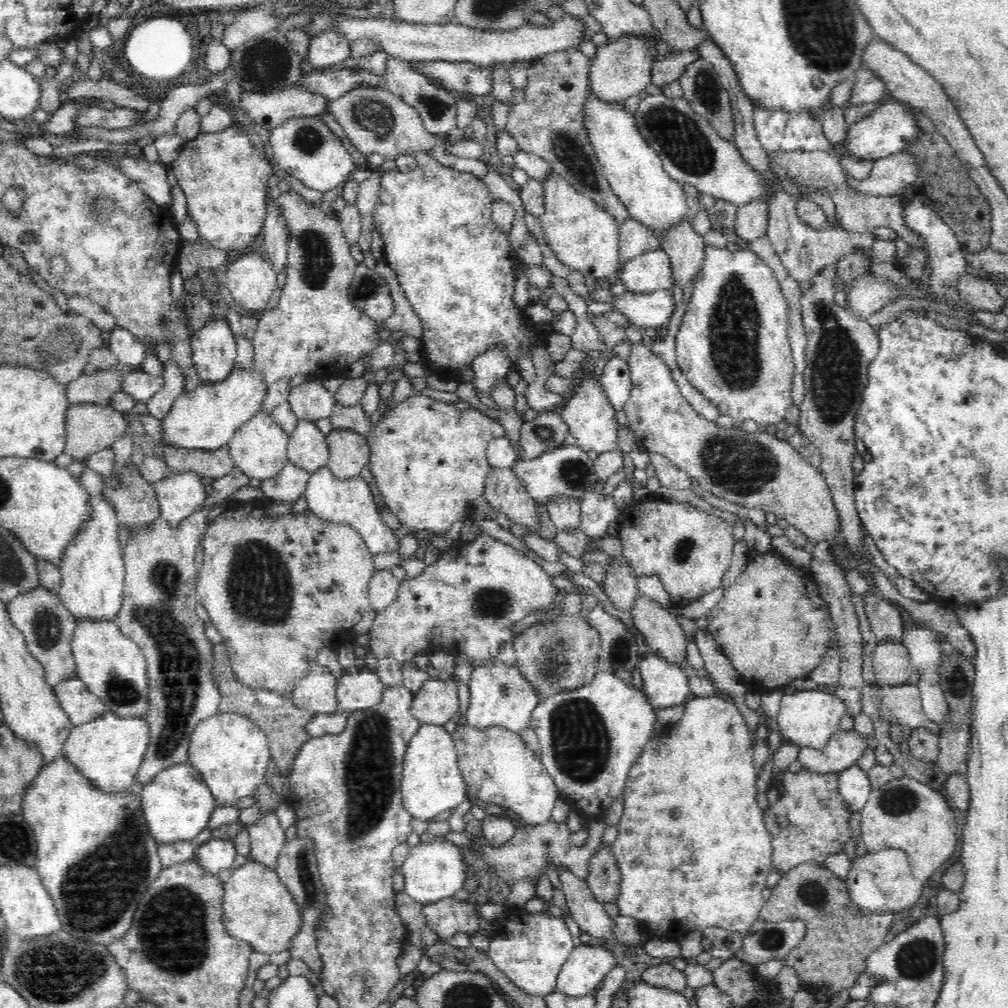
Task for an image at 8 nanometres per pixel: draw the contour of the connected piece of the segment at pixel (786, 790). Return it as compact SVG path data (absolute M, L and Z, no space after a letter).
M802 768L797 773L786 771L781 782L781 795L775 792L770 806L764 811L766 830L772 841L772 866L781 875L785 875L798 864L815 862L824 865L830 854L844 853L844 844L852 838L850 829L850 810L842 805L839 793L838 773L815 773Z

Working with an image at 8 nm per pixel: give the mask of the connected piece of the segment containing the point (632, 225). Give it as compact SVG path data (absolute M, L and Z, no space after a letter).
M626 219L619 230L619 261L626 262L645 252L660 249L660 237L637 220Z

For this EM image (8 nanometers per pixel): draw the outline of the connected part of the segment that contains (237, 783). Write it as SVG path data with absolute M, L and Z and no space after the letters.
M216 714L201 720L190 737L188 761L200 772L216 801L217 807L233 806L244 796L252 796L264 781L268 761L271 757L270 740L252 719L238 714Z

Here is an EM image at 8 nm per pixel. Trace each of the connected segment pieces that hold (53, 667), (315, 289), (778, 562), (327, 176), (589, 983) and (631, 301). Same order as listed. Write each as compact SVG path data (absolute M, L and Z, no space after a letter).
M38 585L32 591L23 592L7 604L10 621L22 633L30 654L38 659L45 670L48 684L54 688L66 679L76 677L77 668L72 654L72 639L76 628L74 615L62 603L59 593Z
M295 191L282 192L276 200L276 209L282 209L282 215L288 223L288 230L290 234L290 243L288 244L287 252L287 277L285 279L285 285L281 290L280 299L278 305L269 310L264 309L259 312L259 323L258 328L256 329L255 335L253 336L253 345L254 345L254 358L253 366L254 369L258 369L262 373L262 380L266 381L266 385L272 384L280 379L291 379L296 376L296 374L307 374L313 375L317 378L320 378L322 374L332 374L334 370L342 368L346 365L356 362L358 359L362 359L365 353L369 353L371 350L374 350L380 344L380 338L378 337L378 332L382 328L381 323L372 320L366 313L360 312L360 309L350 301L348 296L348 290L352 280L354 278L357 266L359 262L350 255L351 246L348 245L346 241L346 236L344 235L344 229L342 228L341 221L334 216L331 212L329 214L324 213L320 207L318 208L311 202L307 202L302 195L296 193Z
M751 550L747 553L747 561L746 570L738 576L733 585L725 589L719 603L707 612L708 632L712 634L712 638L720 645L722 652L738 672L741 682L750 689L757 686L776 689L778 686L784 686L793 680L798 680L798 678L809 678L811 672L822 662L823 656L826 654L826 650L828 650L828 642L832 642L832 640L838 641L836 625L834 625L834 619L830 616L828 601L820 596L820 589L812 578L806 578L806 574L799 570L799 568L789 566L776 551L771 550L762 555L758 551Z
M318 116L290 117L267 132L269 156L286 172L304 185L320 192L334 190L348 182L348 176L358 168L338 137Z
M598 943L576 946L560 969L557 992L573 998L595 994L606 974L618 964L613 953Z
M660 289L647 293L635 293L626 291L610 302L618 310L627 316L635 326L642 330L647 328L659 329L667 325L672 312L674 312L674 298L672 290Z

